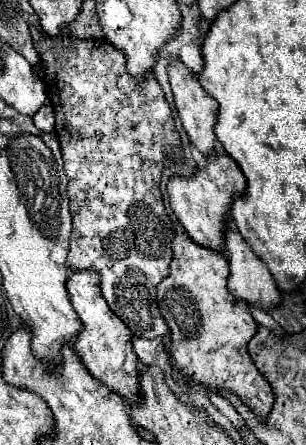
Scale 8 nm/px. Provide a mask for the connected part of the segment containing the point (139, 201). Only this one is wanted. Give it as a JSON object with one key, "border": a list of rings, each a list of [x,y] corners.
{"border":[[[31,29],[31,37],[43,63],[43,83],[55,111],[55,135],[69,177],[67,191],[73,231],[69,237],[67,265],[71,269],[95,269],[101,273],[101,293],[105,301],[135,337],[167,337],[169,327],[157,307],[155,289],[161,279],[169,275],[173,227],[165,213],[159,183],[167,149],[181,149],[181,141],[163,89],[151,71],[147,71],[143,79],[131,77],[125,67],[125,53],[105,39],[43,37],[37,29]]]}

